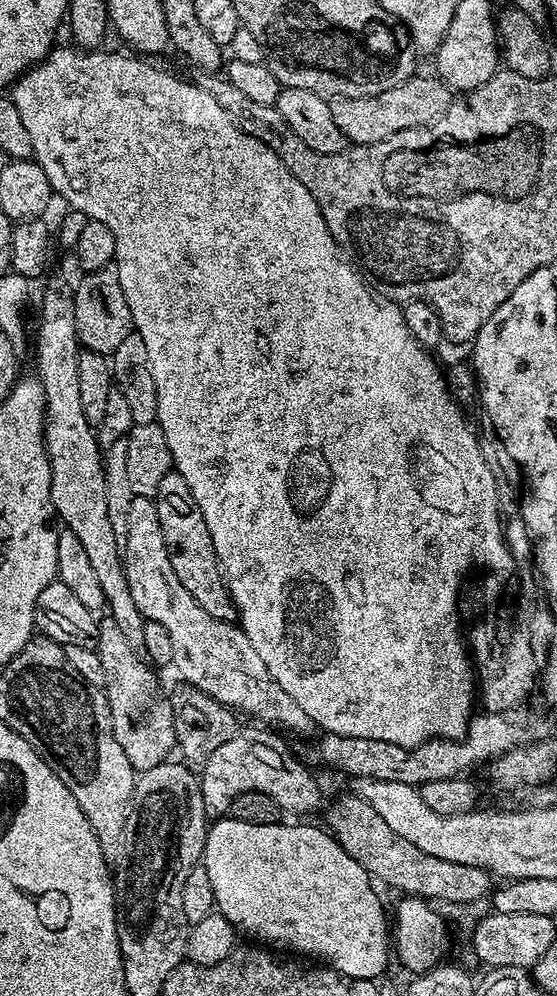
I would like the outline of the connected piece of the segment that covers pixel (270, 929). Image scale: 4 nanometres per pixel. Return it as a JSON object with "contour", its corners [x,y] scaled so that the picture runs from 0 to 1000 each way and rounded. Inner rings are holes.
{"contour":[[[395,821],[379,828],[373,840],[366,846],[363,865],[370,869],[370,878],[377,878],[377,890],[384,890],[388,903],[386,915],[411,924],[425,937],[447,940],[447,945],[465,946],[474,950],[496,952],[519,952],[524,956],[540,956],[546,960],[562,960],[562,965],[580,966],[587,971],[623,980],[627,984],[675,984],[689,976],[689,971],[700,964],[700,924],[689,921],[689,912],[682,909],[682,900],[668,893],[670,881],[605,845],[594,834],[580,835],[560,827],[487,827],[485,829],[449,829],[449,825],[427,825],[415,821]]]}

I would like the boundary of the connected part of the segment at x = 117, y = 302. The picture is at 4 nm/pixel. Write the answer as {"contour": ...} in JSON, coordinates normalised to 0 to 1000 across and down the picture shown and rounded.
{"contour":[[[205,267],[151,273],[138,280],[129,295],[133,319],[142,344],[163,353],[197,355],[241,332],[233,307],[226,307],[226,295],[219,295],[219,283],[212,283],[212,271]]]}

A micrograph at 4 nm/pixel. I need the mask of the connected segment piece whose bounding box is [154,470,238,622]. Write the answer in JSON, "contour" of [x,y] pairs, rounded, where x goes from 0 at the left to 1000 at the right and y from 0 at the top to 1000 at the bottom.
{"contour":[[[312,472],[298,480],[291,480],[287,490],[276,499],[284,512],[284,524],[291,528],[294,543],[305,556],[305,568],[312,568],[312,576],[320,576],[320,584],[341,592],[341,596],[377,616],[377,620],[391,620],[411,624],[422,623],[427,611],[417,603],[406,579],[388,558],[384,544],[377,532],[370,528],[370,520],[363,516],[363,508],[348,504],[348,496],[341,496],[341,488]]]}

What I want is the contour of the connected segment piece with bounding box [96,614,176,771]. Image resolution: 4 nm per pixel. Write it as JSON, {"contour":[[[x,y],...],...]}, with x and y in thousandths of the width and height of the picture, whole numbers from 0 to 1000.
{"contour":[[[197,616],[178,619],[178,641],[172,652],[183,673],[190,676],[187,692],[199,711],[199,725],[212,747],[228,760],[241,762],[250,774],[266,774],[296,766],[314,752],[311,711],[307,704],[285,697],[284,681],[278,672],[253,659],[253,656],[226,642],[219,629]]]}

